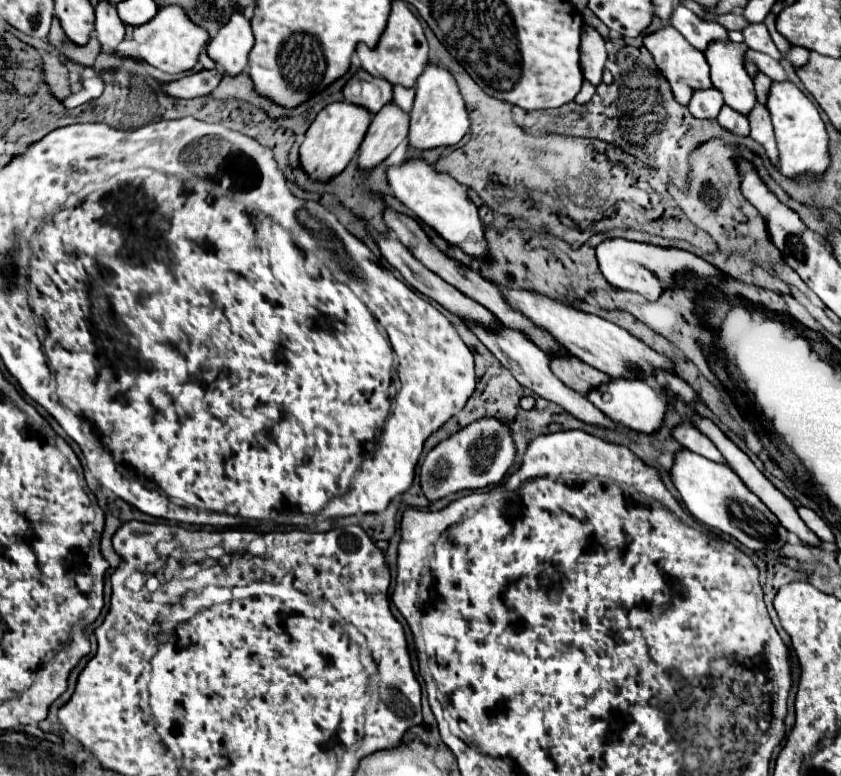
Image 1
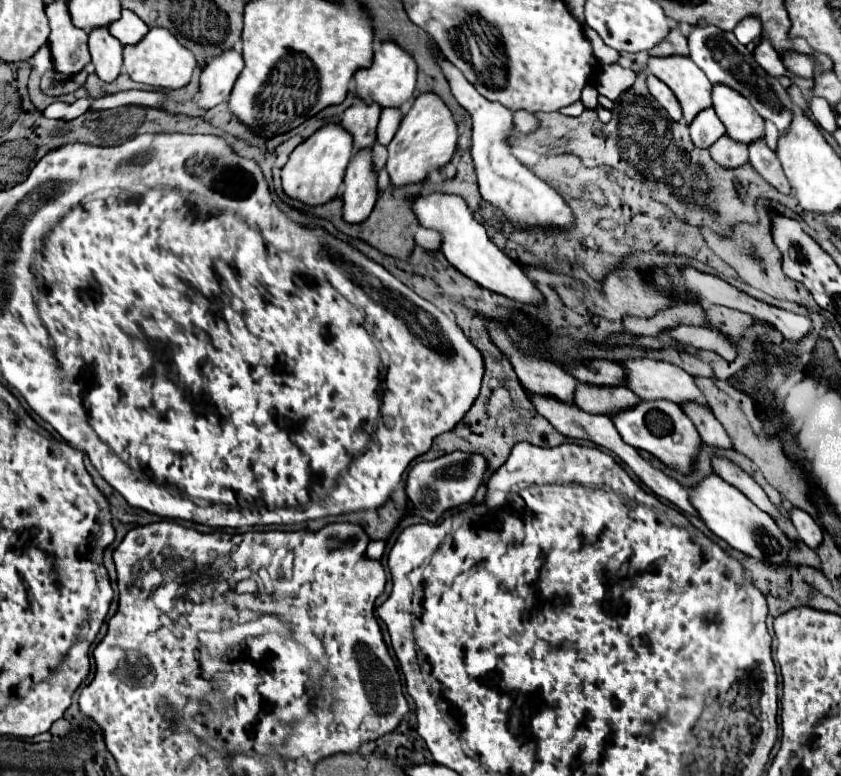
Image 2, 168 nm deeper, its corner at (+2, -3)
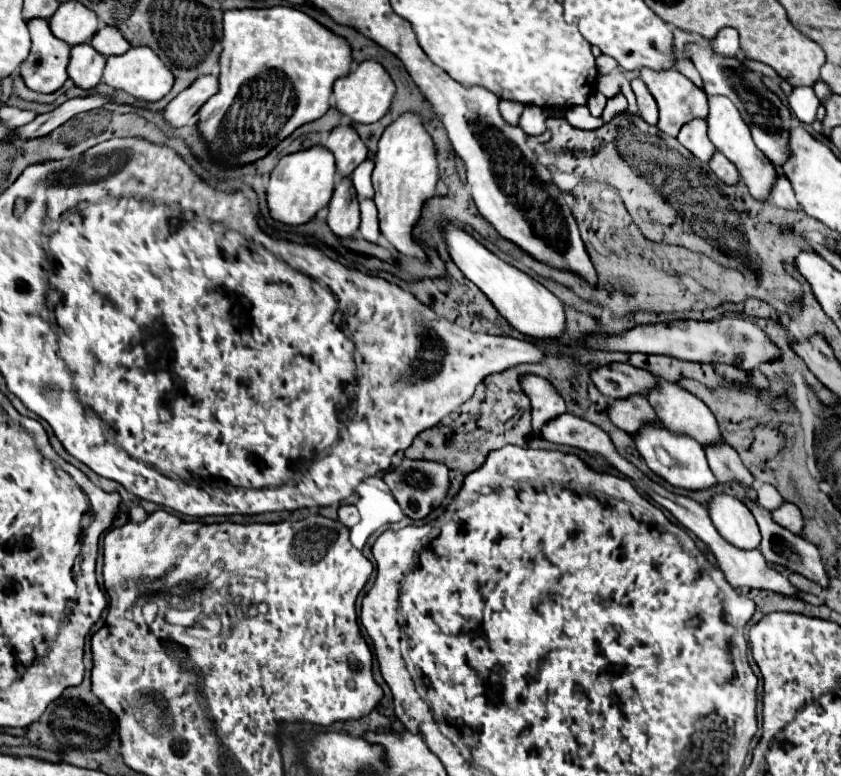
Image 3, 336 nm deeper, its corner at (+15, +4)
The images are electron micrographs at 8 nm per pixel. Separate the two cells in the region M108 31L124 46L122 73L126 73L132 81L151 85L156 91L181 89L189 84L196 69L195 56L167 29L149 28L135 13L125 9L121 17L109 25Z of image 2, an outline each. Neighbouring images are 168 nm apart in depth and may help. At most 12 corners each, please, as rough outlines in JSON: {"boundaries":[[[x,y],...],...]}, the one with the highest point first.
{"boundaries":[[[125,9],[108,31],[121,46],[135,46],[149,27]],[[167,29],[124,46],[122,73],[156,91],[181,89],[193,53]]]}

